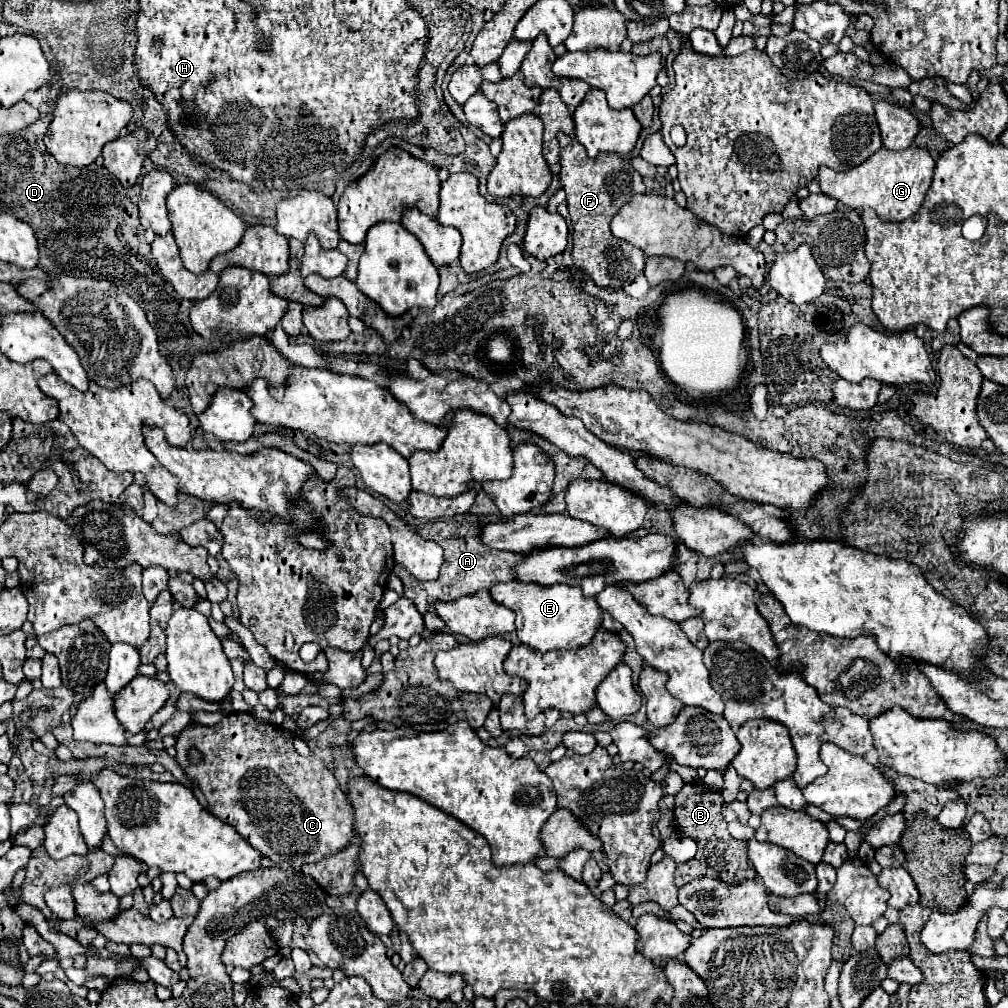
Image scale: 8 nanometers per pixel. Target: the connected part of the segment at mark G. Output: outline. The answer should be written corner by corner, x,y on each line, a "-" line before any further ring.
910,146
900,152
890,152
882,148
876,154
872,154
866,162
862,162
858,168
852,168
848,172
836,172
828,166
822,166
818,170
818,182
826,196
840,200
848,208
862,210
870,206
880,216
880,220
902,222
922,206
922,200
934,176
934,166
934,158
924,148

